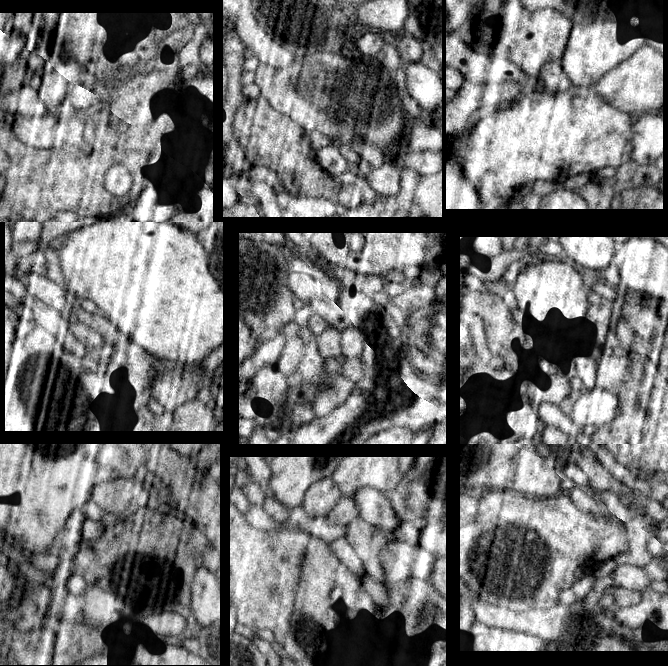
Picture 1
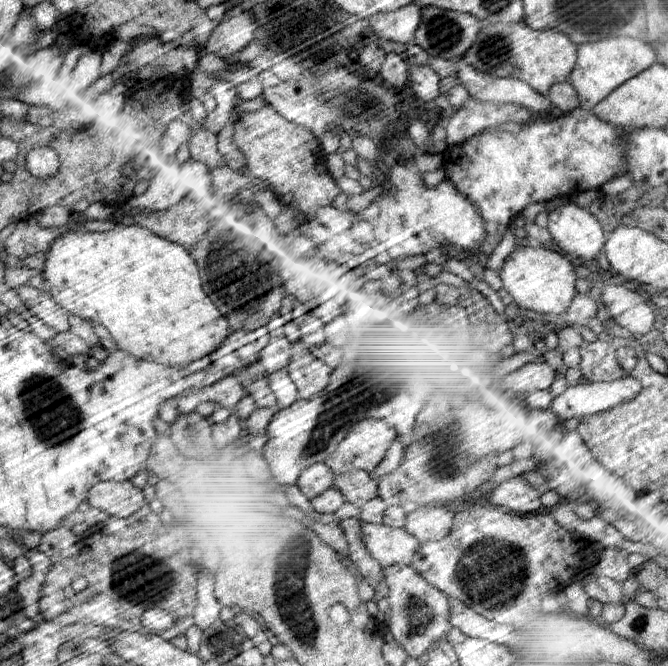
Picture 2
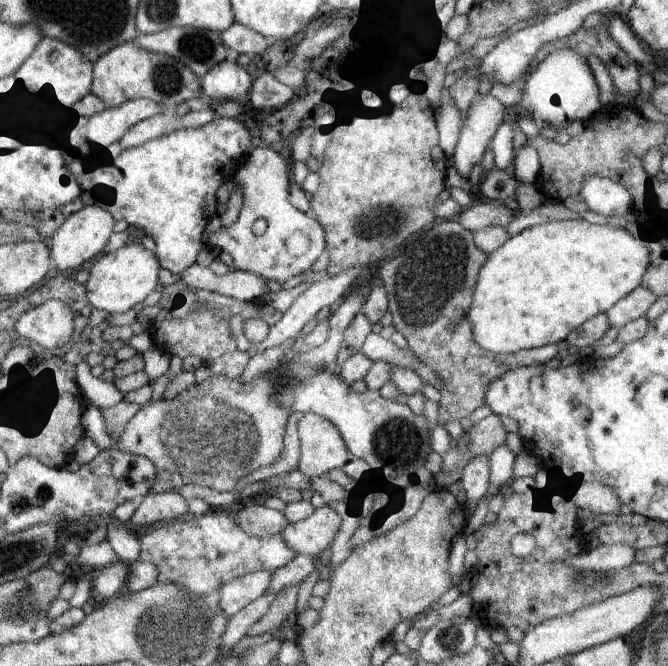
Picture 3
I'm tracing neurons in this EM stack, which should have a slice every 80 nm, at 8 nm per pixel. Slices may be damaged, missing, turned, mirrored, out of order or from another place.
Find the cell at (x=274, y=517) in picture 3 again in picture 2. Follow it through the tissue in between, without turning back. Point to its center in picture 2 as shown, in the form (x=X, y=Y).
(x=432, y=523)

